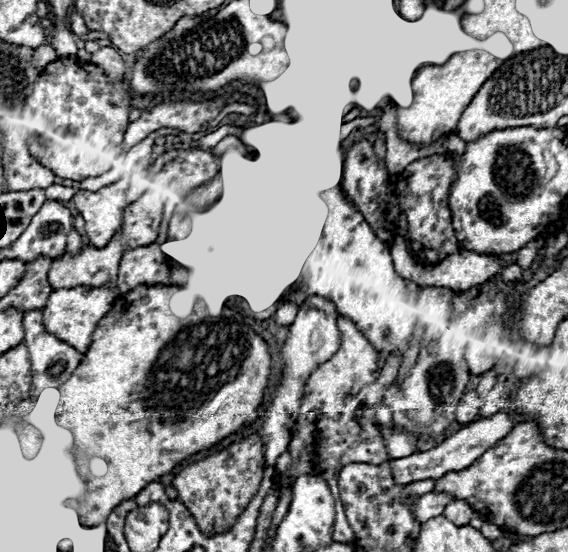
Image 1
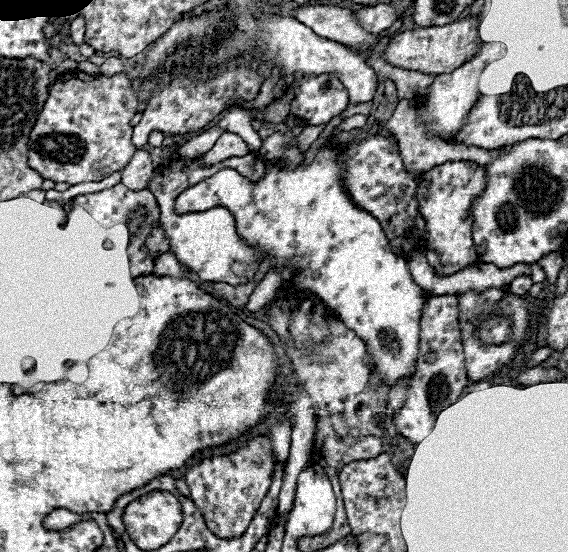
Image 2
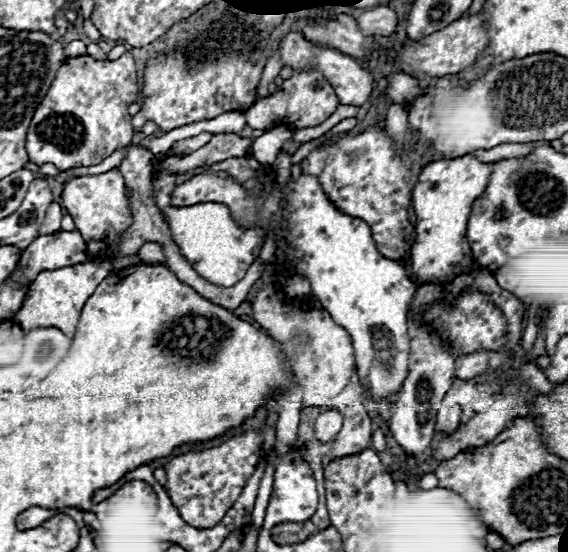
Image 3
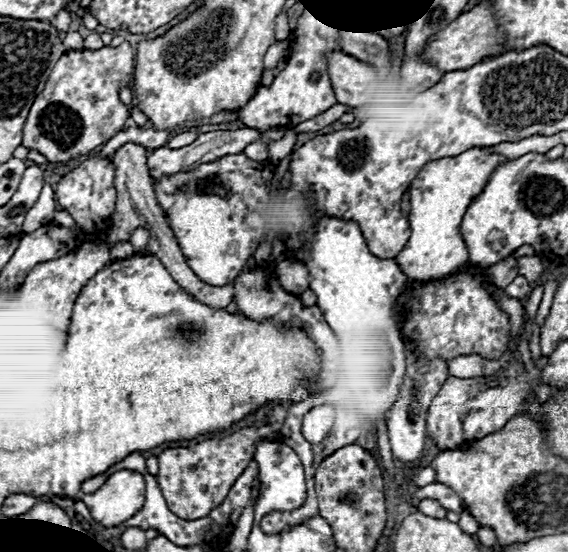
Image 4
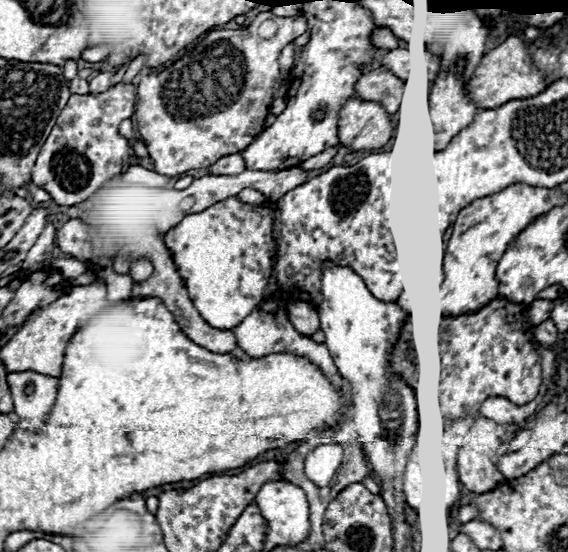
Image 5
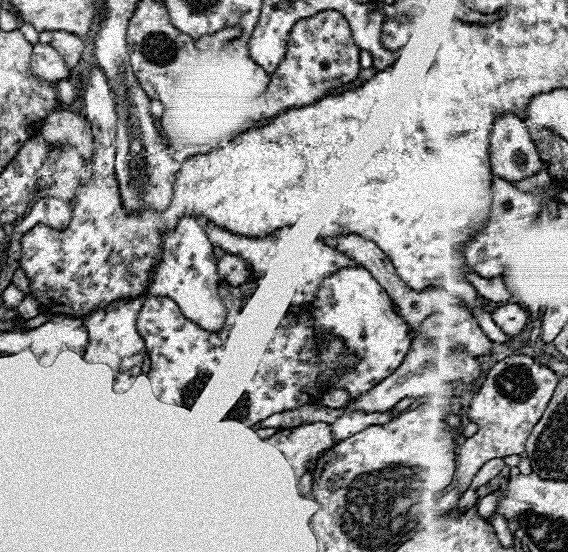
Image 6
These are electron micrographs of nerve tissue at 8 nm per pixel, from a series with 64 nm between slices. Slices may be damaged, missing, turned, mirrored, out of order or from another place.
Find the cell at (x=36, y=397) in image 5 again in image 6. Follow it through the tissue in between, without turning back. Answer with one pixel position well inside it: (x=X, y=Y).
(x=512, y=151)

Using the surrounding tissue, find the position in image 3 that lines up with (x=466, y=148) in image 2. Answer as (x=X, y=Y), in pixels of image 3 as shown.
(x=460, y=149)

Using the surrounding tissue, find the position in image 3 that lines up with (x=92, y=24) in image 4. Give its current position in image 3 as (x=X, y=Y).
(x=94, y=33)

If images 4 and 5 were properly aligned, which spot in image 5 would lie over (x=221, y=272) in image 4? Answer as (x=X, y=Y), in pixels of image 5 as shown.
(x=230, y=312)

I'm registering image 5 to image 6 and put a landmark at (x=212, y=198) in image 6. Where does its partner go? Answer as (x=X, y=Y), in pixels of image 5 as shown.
(x=321, y=388)

